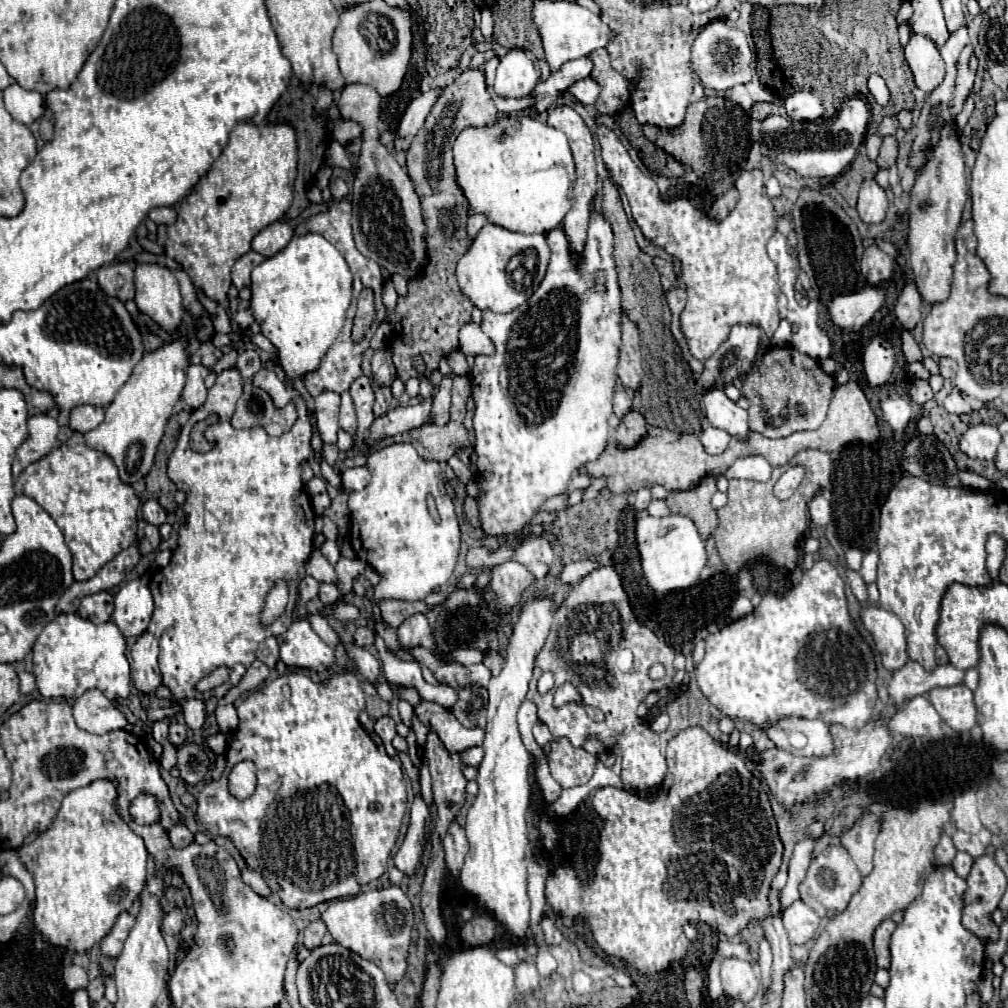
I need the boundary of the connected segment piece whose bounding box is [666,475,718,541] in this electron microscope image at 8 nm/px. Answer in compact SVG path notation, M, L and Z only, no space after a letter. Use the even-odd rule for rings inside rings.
M708 475L694 491L674 491L666 497L666 503L672 513L686 515L694 521L700 537L706 541L718 529L716 511L710 505L712 495L716 493L716 477Z

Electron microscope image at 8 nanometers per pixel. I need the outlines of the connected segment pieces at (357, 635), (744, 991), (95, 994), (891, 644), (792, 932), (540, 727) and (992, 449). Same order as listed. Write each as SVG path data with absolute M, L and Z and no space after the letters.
M358 627L358 631L354 631L352 637L358 647L370 647L374 643L374 633L368 627Z
M730 957L722 961L722 987L728 997L746 1003L756 997L760 981L752 969L752 963Z
M92 979L90 983L88 983L88 987L86 987L86 991L88 991L88 997L90 997L90 1001L92 1003L98 1003L102 997L104 997L104 987L102 987L102 979Z
M864 605L860 609L860 619L864 629L872 633L876 649L882 657L882 665L890 671L900 669L908 661L902 621L894 613L876 605Z
M802 901L792 903L782 913L782 921L784 921L784 929L788 931L792 945L808 943L816 935L816 929L820 927L820 917Z
M540 721L534 725L534 739L538 745L546 745L548 741L552 741L550 729L544 723L540 723Z
M972 425L960 439L960 449L974 459L994 459L1000 445L1000 431L996 425Z

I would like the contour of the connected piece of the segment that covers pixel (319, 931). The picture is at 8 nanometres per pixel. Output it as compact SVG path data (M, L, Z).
M320 919L312 921L312 923L304 929L304 941L302 941L302 945L304 945L306 949L316 949L316 947L320 947L324 933L326 933L326 925L324 925Z

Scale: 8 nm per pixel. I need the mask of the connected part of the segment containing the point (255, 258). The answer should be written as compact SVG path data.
M248 251L246 255L242 255L234 263L234 267L232 267L232 283L234 283L234 287L236 289L248 287L250 285L250 273L252 273L252 269L258 263L262 263L262 261L264 261L264 257L260 253L256 253L256 251Z

